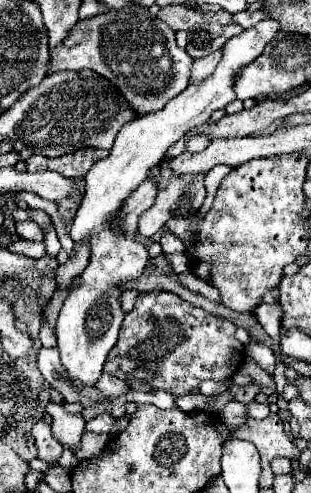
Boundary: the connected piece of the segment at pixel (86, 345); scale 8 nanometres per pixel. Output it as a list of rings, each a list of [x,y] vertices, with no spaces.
[[[265,19],[253,25],[251,29],[245,29],[241,35],[227,39],[223,45],[223,57],[211,77],[207,77],[201,85],[187,87],[183,93],[171,99],[163,109],[129,121],[129,125],[125,125],[117,133],[109,157],[97,161],[85,175],[85,183],[87,183],[85,197],[71,225],[71,239],[83,241],[85,235],[91,235],[89,239],[91,261],[87,269],[81,273],[79,287],[69,291],[59,313],[57,333],[55,333],[57,347],[61,351],[61,363],[67,369],[67,375],[77,389],[97,385],[103,373],[103,363],[117,341],[117,333],[125,317],[125,311],[119,305],[119,295],[121,295],[119,283],[137,279],[143,273],[145,263],[151,259],[147,247],[115,231],[113,221],[121,209],[121,203],[125,201],[125,197],[129,197],[129,193],[137,185],[141,185],[147,179],[149,169],[159,165],[165,151],[173,143],[177,143],[183,137],[183,133],[187,133],[191,127],[203,125],[205,121],[209,121],[213,111],[227,107],[235,99],[233,73],[241,69],[241,65],[253,61],[257,53],[261,53],[263,47],[275,37],[277,31],[279,31],[279,21]]]

